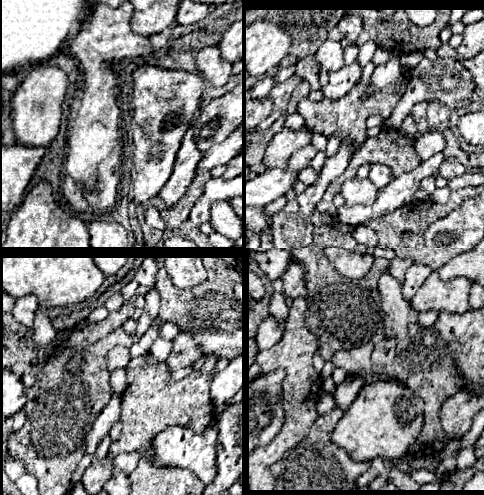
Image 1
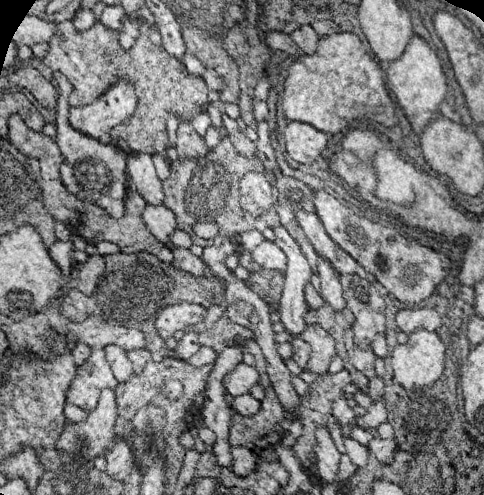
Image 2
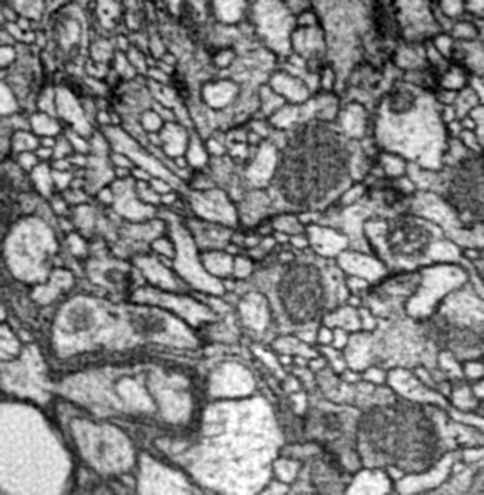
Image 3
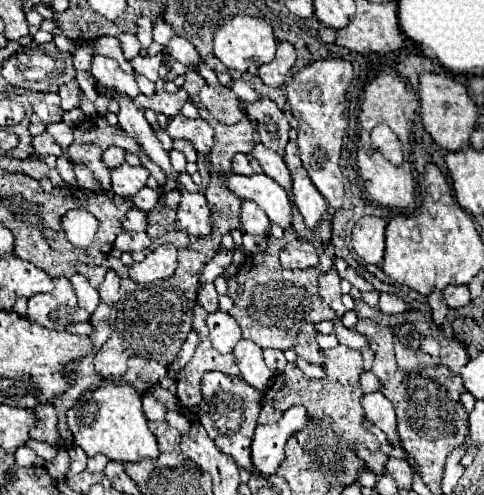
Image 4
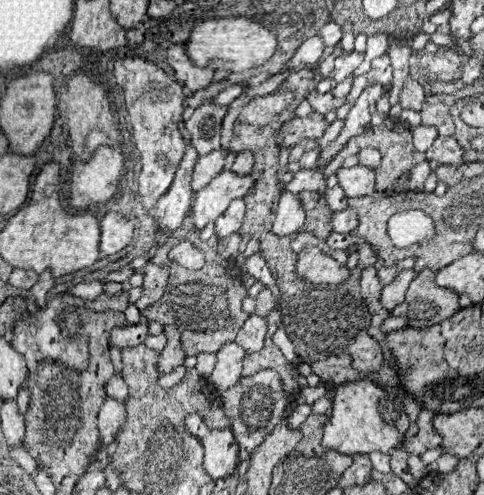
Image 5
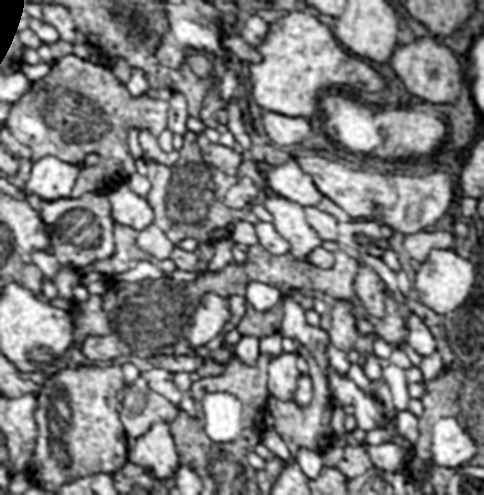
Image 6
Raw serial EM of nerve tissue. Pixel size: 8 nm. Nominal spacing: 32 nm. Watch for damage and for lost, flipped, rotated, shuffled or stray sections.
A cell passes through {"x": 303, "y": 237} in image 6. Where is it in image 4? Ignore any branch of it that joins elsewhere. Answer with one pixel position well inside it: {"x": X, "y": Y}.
{"x": 260, "y": 188}

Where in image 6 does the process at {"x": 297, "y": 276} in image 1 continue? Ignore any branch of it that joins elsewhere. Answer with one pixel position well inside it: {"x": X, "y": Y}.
{"x": 187, "y": 262}

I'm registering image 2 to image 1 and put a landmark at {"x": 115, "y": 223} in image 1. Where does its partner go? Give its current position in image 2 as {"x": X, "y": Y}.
{"x": 312, "y": 159}

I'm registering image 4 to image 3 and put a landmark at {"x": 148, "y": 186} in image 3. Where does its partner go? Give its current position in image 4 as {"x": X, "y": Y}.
{"x": 179, "y": 150}

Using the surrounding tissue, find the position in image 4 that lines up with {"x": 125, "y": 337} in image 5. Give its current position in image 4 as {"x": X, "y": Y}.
{"x": 358, "y": 340}

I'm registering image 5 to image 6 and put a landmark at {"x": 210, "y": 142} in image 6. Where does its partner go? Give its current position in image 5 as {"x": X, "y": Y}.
{"x": 143, "y": 293}

